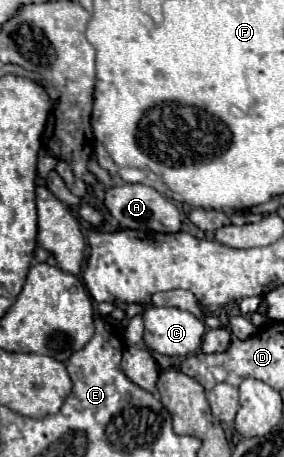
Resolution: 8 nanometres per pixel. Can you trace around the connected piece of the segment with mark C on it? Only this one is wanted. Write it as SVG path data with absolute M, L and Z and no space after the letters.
M148 306L142 318L146 326L144 342L150 350L172 358L182 358L200 350L206 328L194 314L180 308Z

